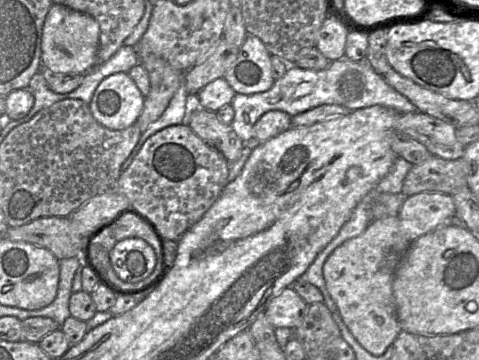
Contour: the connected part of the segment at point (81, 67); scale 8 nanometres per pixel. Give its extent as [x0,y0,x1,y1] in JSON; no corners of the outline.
[41,4,99,74]

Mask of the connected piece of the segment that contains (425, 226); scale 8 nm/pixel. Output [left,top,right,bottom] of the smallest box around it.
[397,192,455,243]

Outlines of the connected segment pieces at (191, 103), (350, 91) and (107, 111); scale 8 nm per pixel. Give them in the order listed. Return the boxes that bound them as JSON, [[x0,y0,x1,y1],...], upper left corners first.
[[121,80,199,172],[231,57,418,143],[88,72,144,130]]

